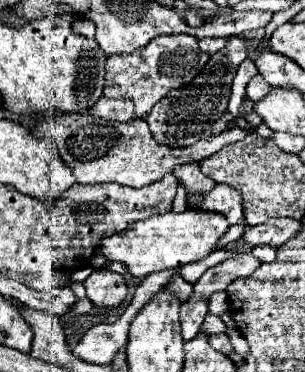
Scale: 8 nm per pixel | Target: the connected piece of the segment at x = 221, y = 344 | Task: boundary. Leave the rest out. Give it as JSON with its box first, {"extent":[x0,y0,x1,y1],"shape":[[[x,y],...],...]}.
{"extent":[210,334,234,356],"shape":[[[212,334],[210,336],[210,344],[214,350],[218,352],[224,352],[226,356],[230,356],[234,350],[232,350],[232,344],[230,344],[230,338],[228,336],[220,336],[220,334]]]}

